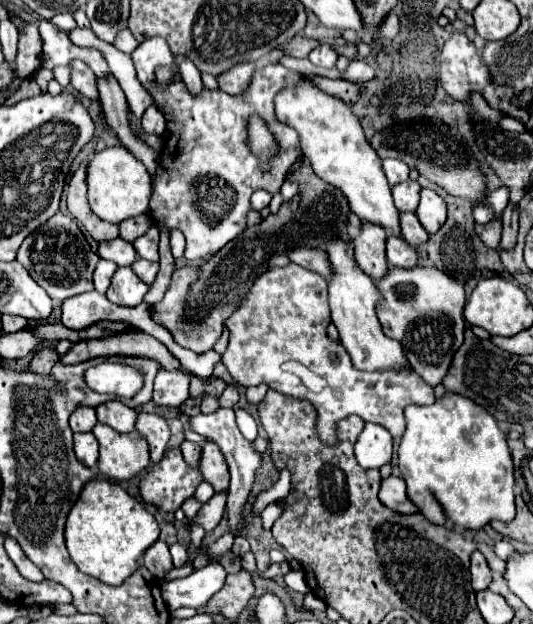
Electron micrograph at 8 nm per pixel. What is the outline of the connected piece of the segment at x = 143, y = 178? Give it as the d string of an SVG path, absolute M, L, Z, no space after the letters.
M112 146L96 152L88 162L88 204L92 212L112 224L118 224L126 218L134 218L148 212L148 202L152 194L150 174L124 146Z

